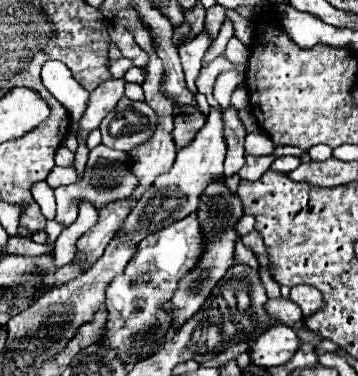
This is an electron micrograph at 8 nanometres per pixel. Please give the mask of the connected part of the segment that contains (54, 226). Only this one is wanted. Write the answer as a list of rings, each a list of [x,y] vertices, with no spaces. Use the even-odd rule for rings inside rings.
[[[50,220],[50,222],[46,222],[46,226],[44,226],[44,232],[46,232],[46,242],[44,244],[54,244],[56,242],[56,238],[60,236],[60,232],[64,230],[64,226],[62,224],[58,224],[58,222],[54,222],[54,220]]]

